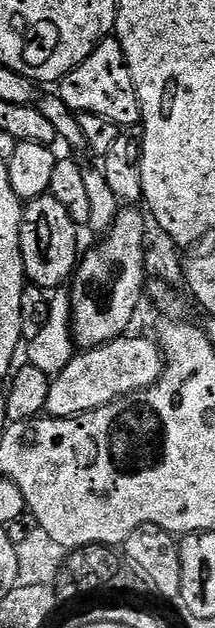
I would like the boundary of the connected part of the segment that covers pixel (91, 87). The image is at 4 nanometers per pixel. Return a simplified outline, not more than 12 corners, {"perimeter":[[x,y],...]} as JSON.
{"perimeter":[[109,35],[60,78],[62,103],[141,124],[120,41]]}

